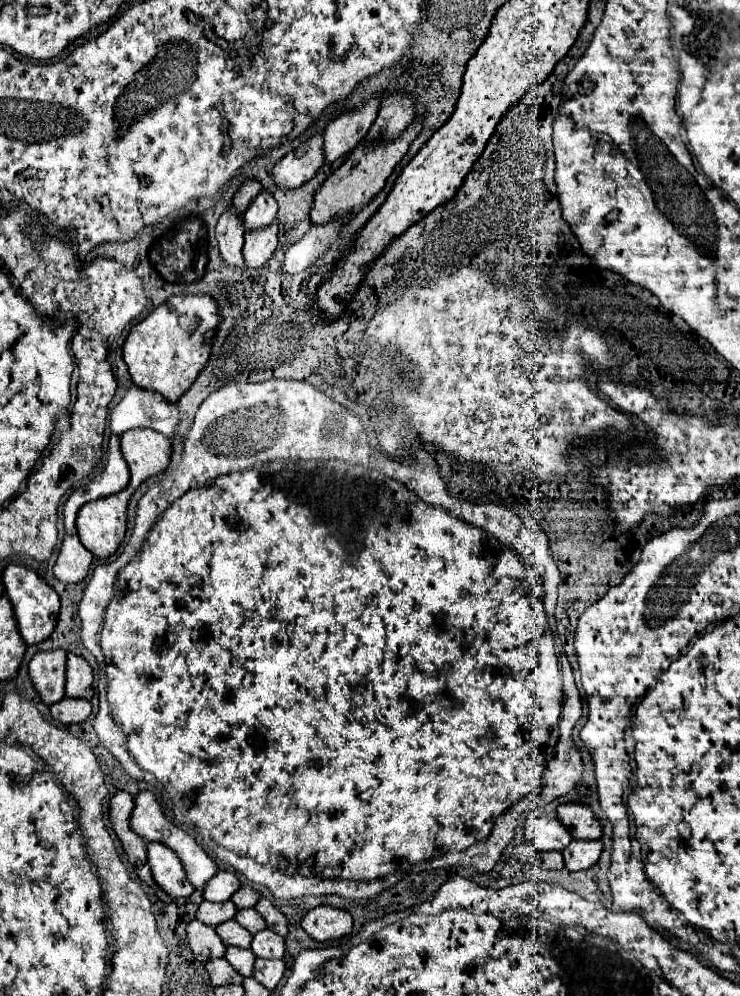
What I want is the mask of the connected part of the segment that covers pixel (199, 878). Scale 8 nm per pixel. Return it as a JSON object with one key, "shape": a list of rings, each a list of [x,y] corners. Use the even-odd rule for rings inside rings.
{"shape":[[[142,791],[136,795],[136,807],[134,807],[134,813],[130,817],[130,825],[132,829],[144,839],[144,841],[158,841],[170,849],[176,851],[176,855],[180,857],[184,869],[186,869],[186,877],[188,881],[198,889],[198,887],[204,887],[216,873],[218,873],[218,865],[206,855],[206,851],[196,843],[196,839],[192,835],[188,835],[186,831],[178,829],[160,809],[158,801],[156,801],[156,795],[150,793],[150,791]]]}

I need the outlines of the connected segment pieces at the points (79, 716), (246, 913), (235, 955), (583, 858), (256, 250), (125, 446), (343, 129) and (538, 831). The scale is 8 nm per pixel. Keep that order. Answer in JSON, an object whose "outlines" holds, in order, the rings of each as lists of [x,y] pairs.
{"outlines":[[[[64,697],[62,701],[58,701],[56,705],[50,707],[52,717],[60,723],[82,723],[88,719],[88,715],[92,713],[92,705],[86,699],[68,699]]],[[[240,909],[234,917],[242,927],[246,927],[250,933],[258,933],[266,929],[266,921],[262,919],[262,915],[256,909]]],[[[226,947],[226,955],[224,959],[242,975],[242,977],[250,977],[252,969],[254,969],[254,953],[250,949],[238,949],[238,947]]],[[[572,841],[564,851],[564,865],[568,871],[590,869],[602,853],[602,841]]],[[[272,223],[266,229],[246,233],[246,243],[242,249],[246,267],[260,269],[274,255],[276,241],[278,241],[278,225],[276,223]]],[[[134,429],[120,435],[120,449],[130,467],[132,479],[126,489],[116,493],[118,513],[126,509],[128,499],[138,489],[138,485],[168,467],[170,461],[170,441],[164,435],[158,435],[152,429]]],[[[372,99],[364,107],[334,119],[324,129],[322,151],[324,151],[326,163],[334,163],[336,159],[348,155],[348,151],[352,151],[358,145],[358,141],[364,139],[364,135],[368,133],[370,125],[378,115],[378,105],[380,105],[380,99]]],[[[532,813],[528,815],[526,827],[524,827],[524,839],[536,847],[536,851],[562,851],[570,841],[570,833],[560,825],[556,813]]]]}

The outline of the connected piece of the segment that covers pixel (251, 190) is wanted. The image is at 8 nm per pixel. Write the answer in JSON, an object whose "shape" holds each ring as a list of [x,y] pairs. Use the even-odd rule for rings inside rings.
{"shape":[[[246,181],[246,183],[240,187],[240,191],[234,195],[234,199],[232,199],[232,209],[234,209],[236,213],[244,215],[244,211],[248,209],[248,205],[254,201],[254,197],[256,197],[260,191],[262,191],[262,187],[260,187],[258,181]]]}

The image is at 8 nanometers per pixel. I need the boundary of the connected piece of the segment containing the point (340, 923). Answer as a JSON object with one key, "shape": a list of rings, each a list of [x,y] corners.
{"shape":[[[320,905],[306,913],[302,929],[316,941],[334,941],[352,931],[352,917],[348,911]]]}

